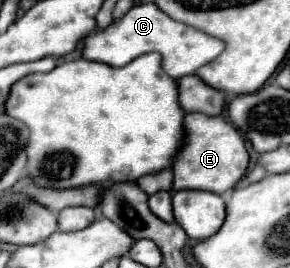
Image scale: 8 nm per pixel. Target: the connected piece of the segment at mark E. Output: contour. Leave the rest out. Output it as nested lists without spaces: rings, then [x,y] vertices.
[[[186,114],[186,146],[174,160],[174,190],[192,188],[192,190],[208,190],[214,194],[224,194],[232,190],[238,180],[246,174],[250,156],[244,146],[244,138],[240,132],[220,116],[206,116],[206,114]]]

